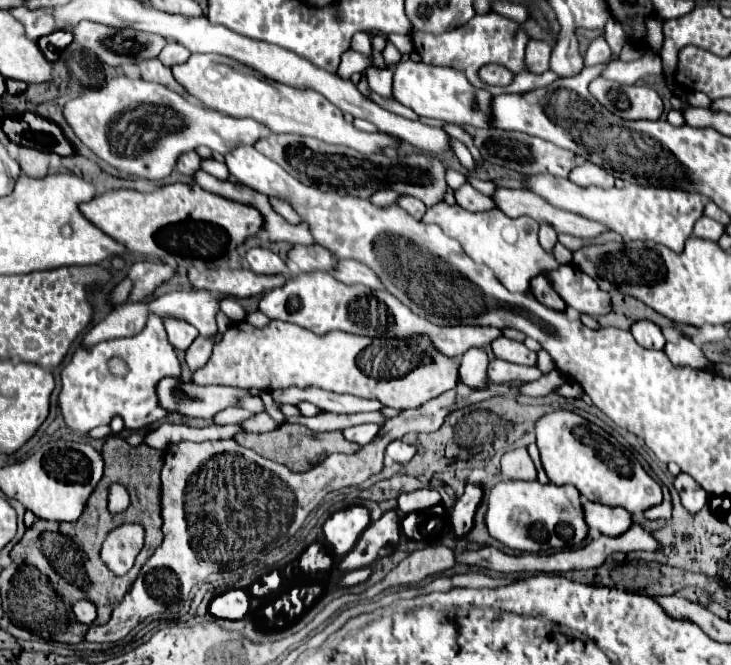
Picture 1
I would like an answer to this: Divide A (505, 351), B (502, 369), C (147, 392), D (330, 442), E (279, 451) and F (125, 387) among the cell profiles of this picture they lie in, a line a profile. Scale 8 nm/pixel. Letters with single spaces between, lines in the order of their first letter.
A
B
C F
D E

